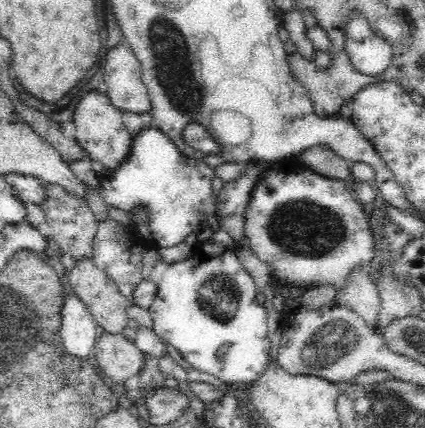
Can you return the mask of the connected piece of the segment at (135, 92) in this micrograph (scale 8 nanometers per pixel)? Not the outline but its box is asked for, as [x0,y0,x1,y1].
[103,43,150,113]

